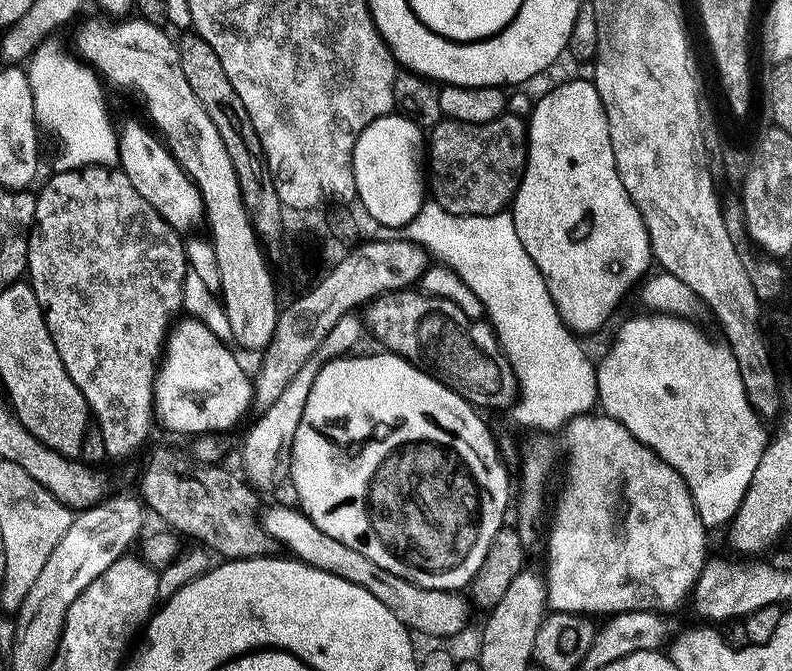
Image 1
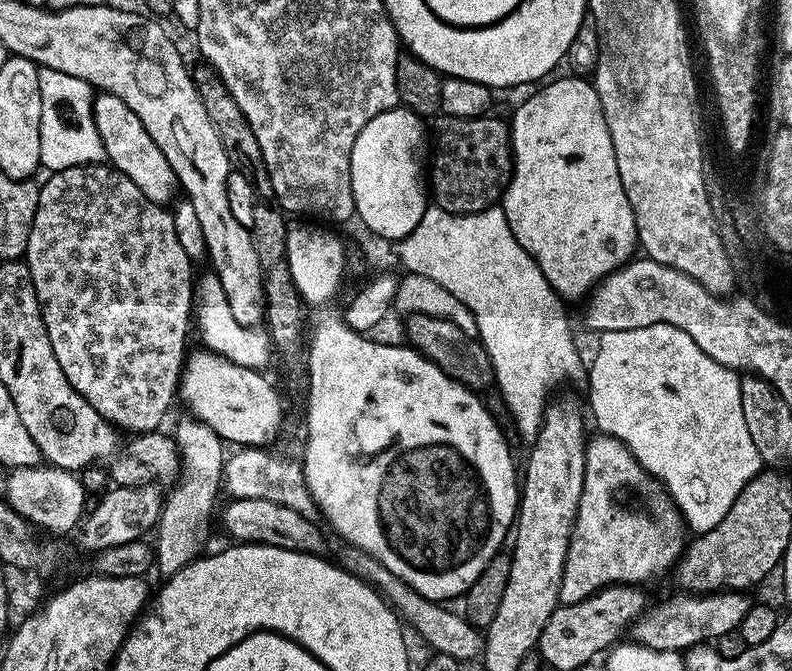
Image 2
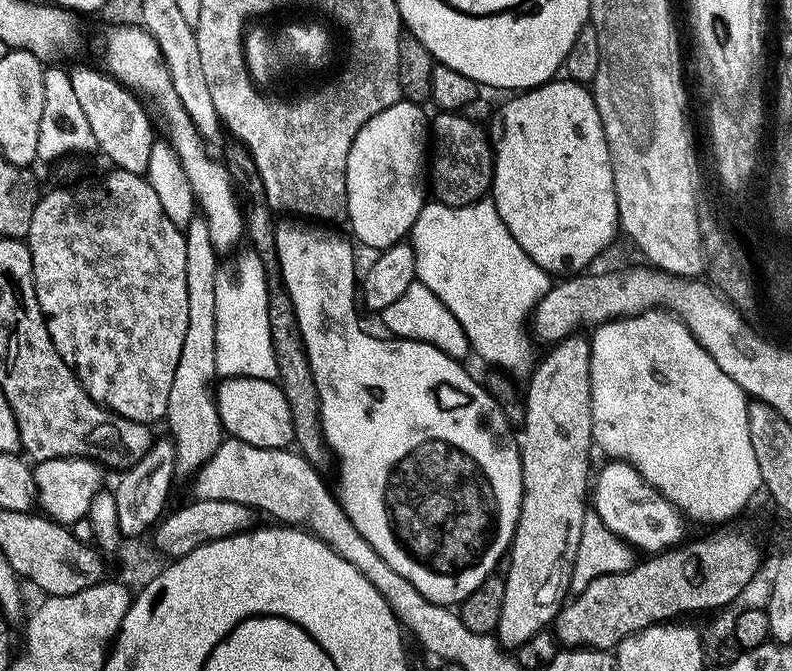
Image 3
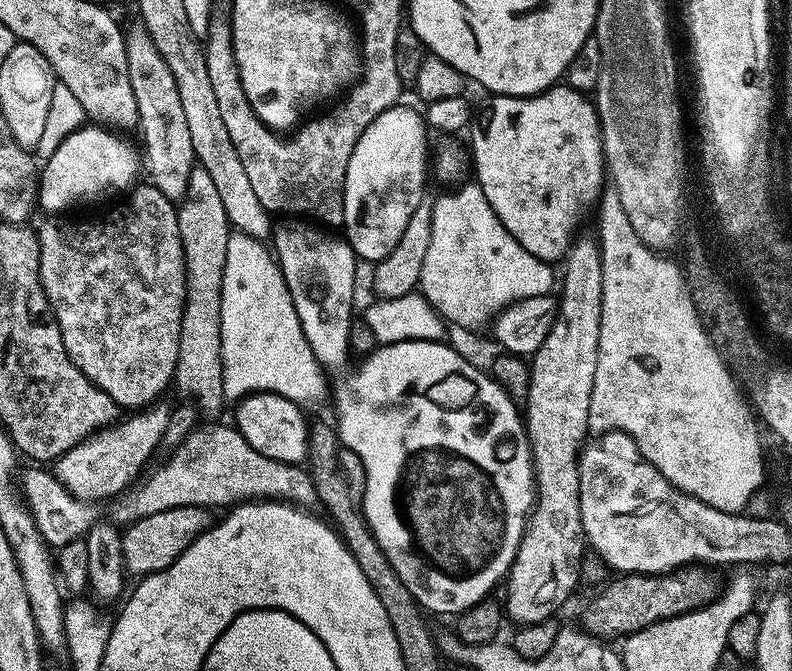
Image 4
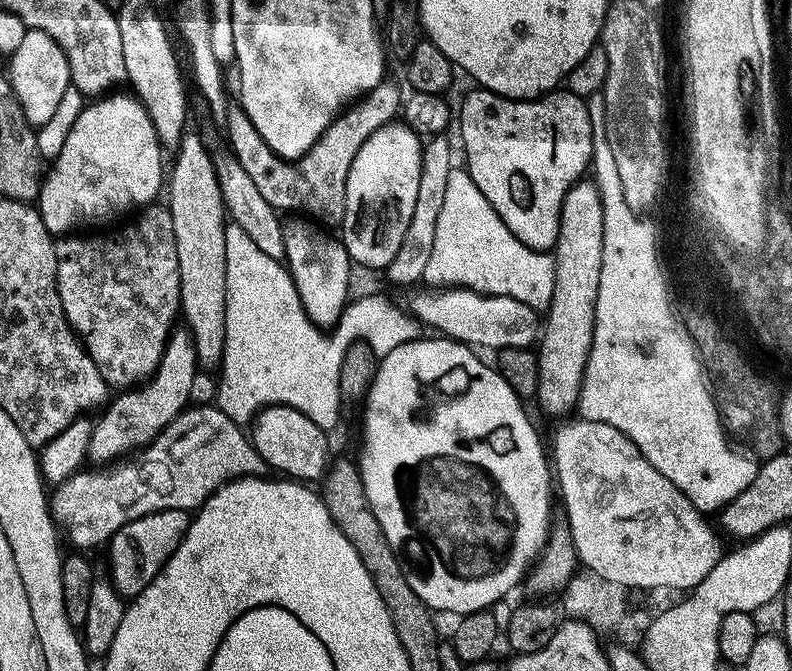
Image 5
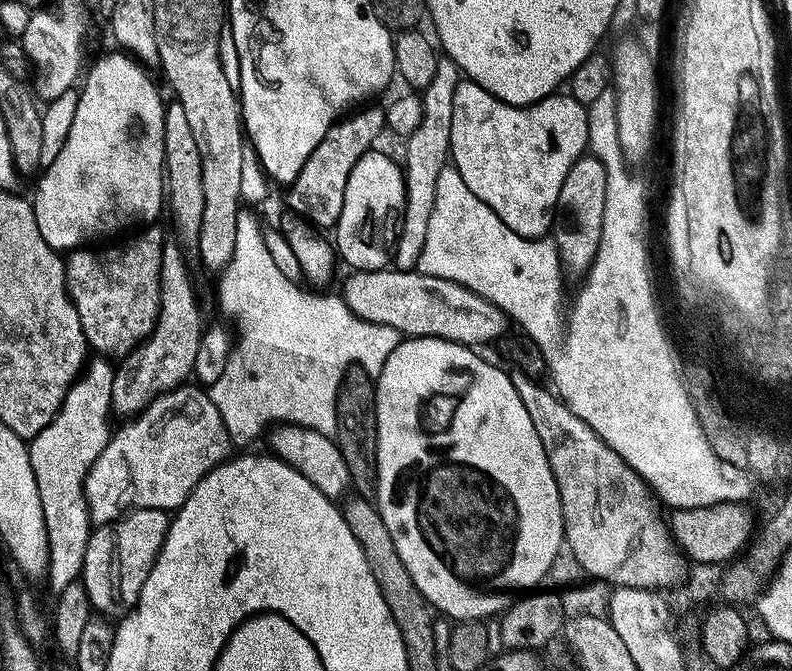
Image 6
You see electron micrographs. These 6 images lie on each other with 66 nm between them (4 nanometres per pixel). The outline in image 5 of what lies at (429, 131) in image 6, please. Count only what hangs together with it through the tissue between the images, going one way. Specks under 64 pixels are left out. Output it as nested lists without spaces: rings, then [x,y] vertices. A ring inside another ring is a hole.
[[[439,135],[427,141],[422,162],[421,186],[419,187],[418,206],[414,218],[402,241],[402,248],[394,257],[394,262],[386,269],[386,276],[392,284],[400,288],[415,289],[423,281],[426,269],[430,267],[430,257],[434,254],[434,238],[438,238],[438,218],[442,214],[442,205],[446,203],[446,191],[449,176],[454,171],[452,148],[447,135]]]

